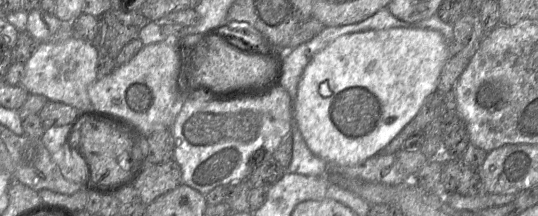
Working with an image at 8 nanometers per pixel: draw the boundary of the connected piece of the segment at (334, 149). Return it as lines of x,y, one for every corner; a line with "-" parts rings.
395,27
365,30
344,34
319,51
305,67
293,100
294,123
300,130
310,151
327,163
356,165
378,154
418,113
428,95
438,89
438,81
448,59
448,41
433,29

